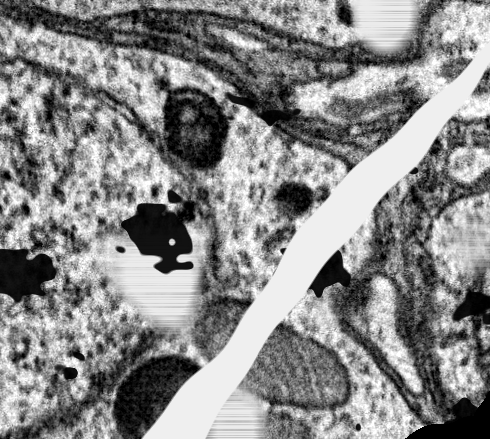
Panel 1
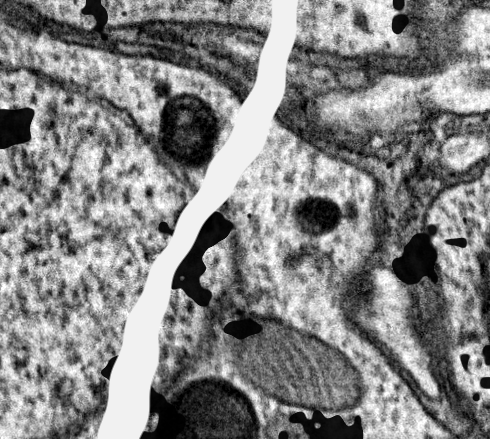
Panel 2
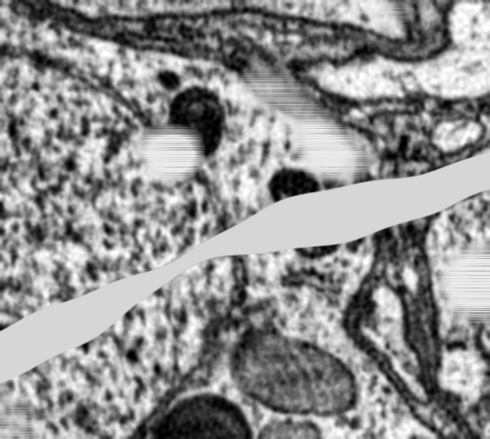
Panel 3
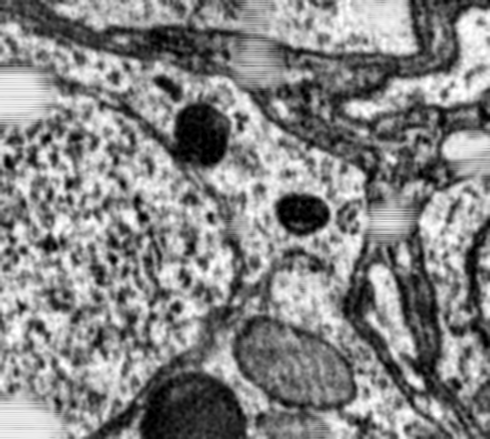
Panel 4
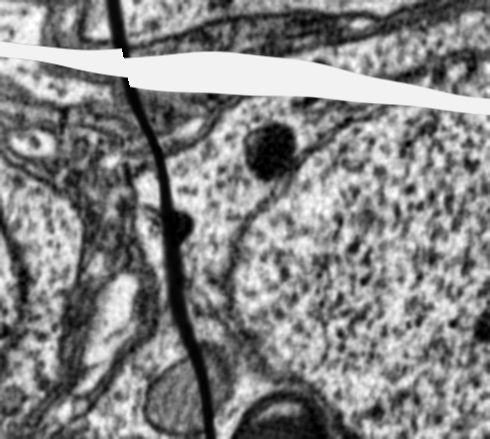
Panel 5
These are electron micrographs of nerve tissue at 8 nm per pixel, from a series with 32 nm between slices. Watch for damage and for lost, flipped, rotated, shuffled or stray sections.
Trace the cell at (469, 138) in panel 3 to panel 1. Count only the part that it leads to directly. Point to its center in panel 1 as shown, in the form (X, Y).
(466, 165)

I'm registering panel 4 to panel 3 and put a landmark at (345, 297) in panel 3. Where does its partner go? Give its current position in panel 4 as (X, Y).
(336, 276)

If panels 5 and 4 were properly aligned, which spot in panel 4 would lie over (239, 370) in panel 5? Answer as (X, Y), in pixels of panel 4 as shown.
(233, 345)

